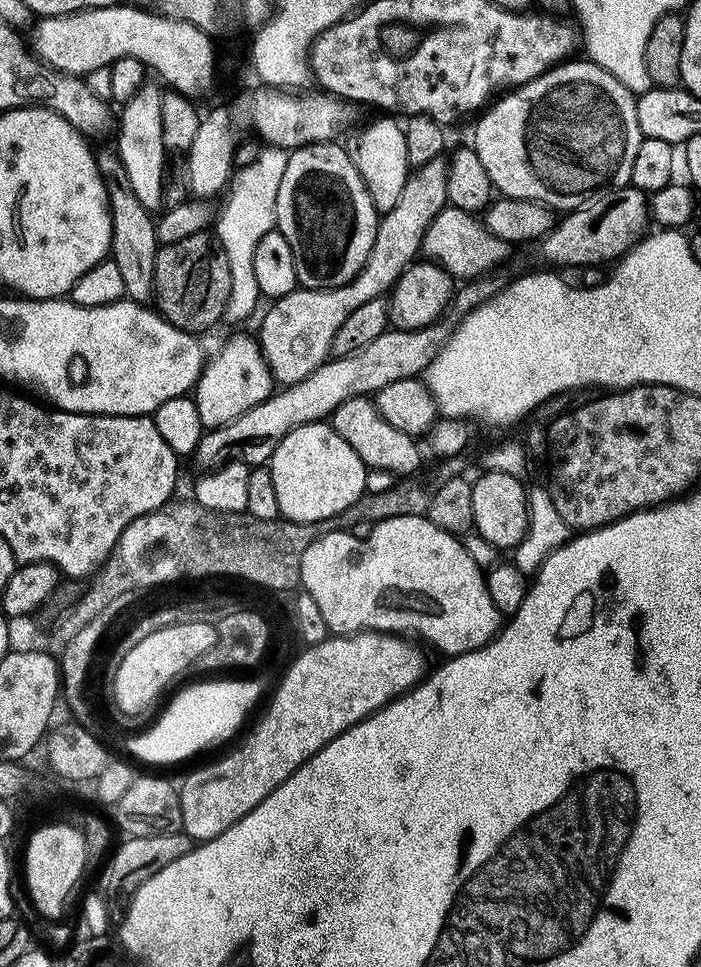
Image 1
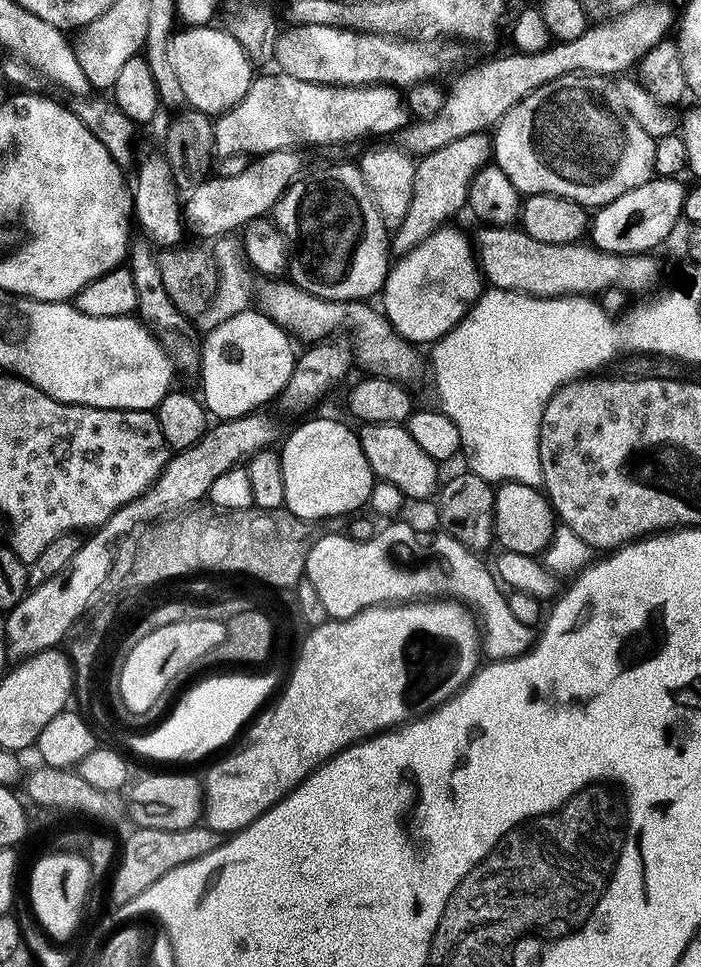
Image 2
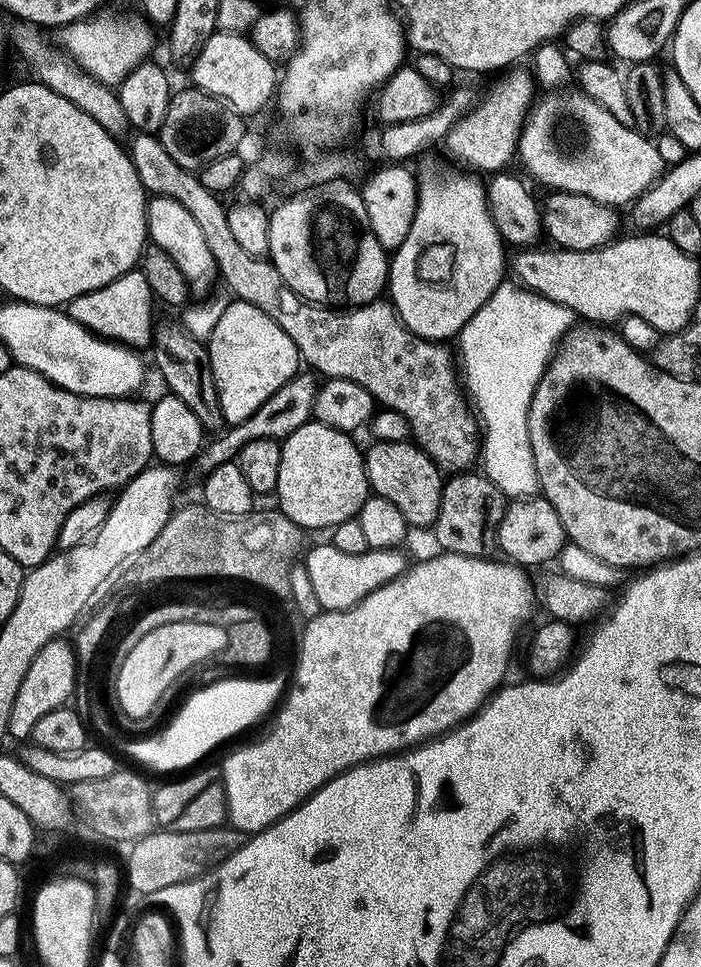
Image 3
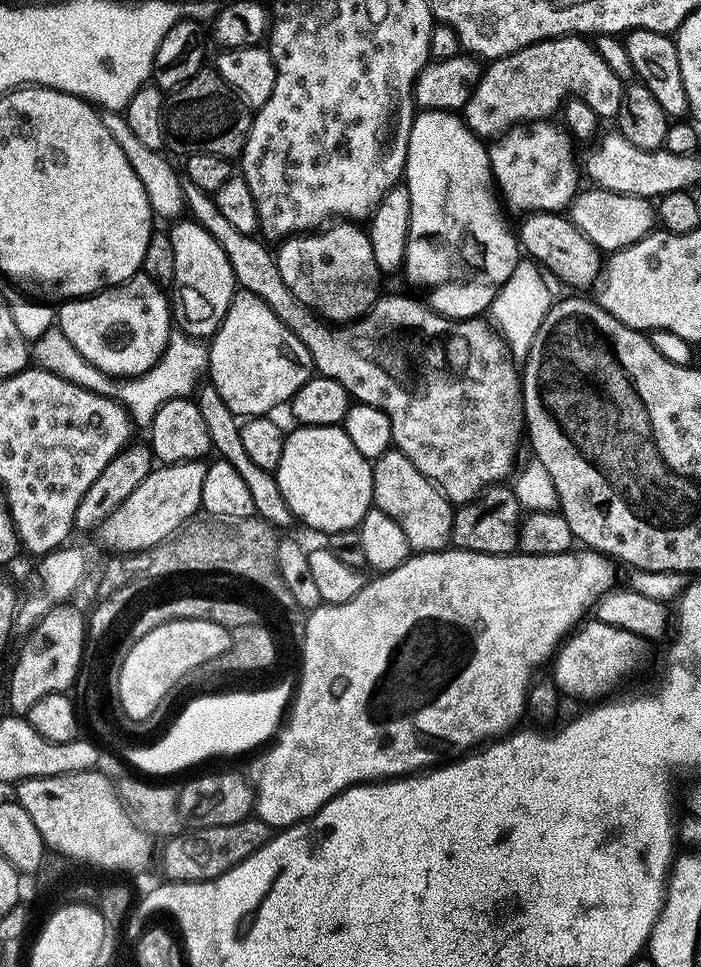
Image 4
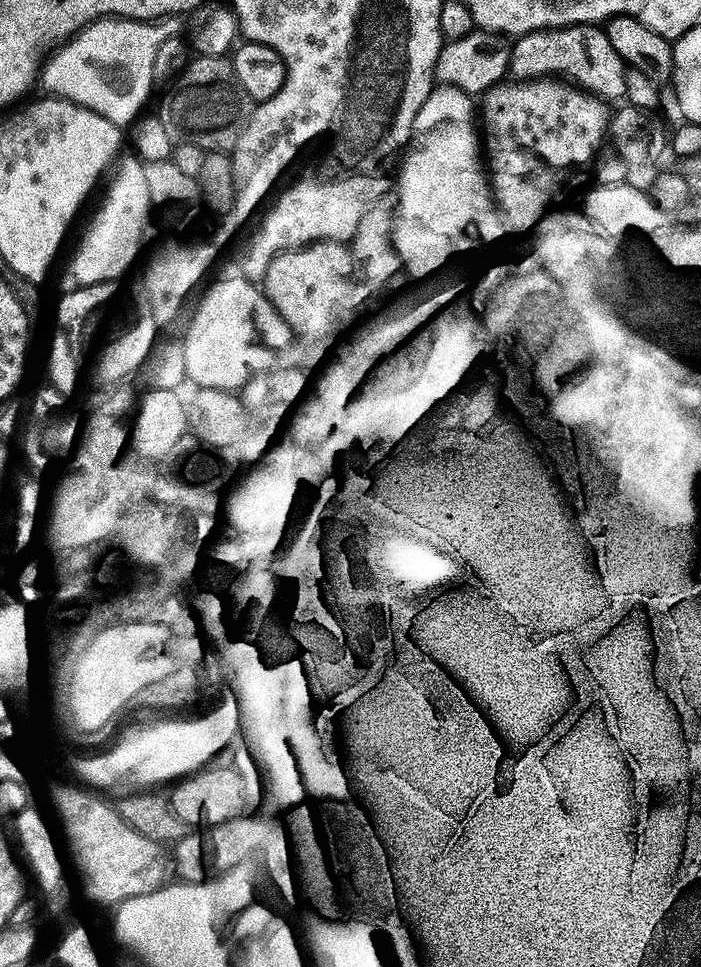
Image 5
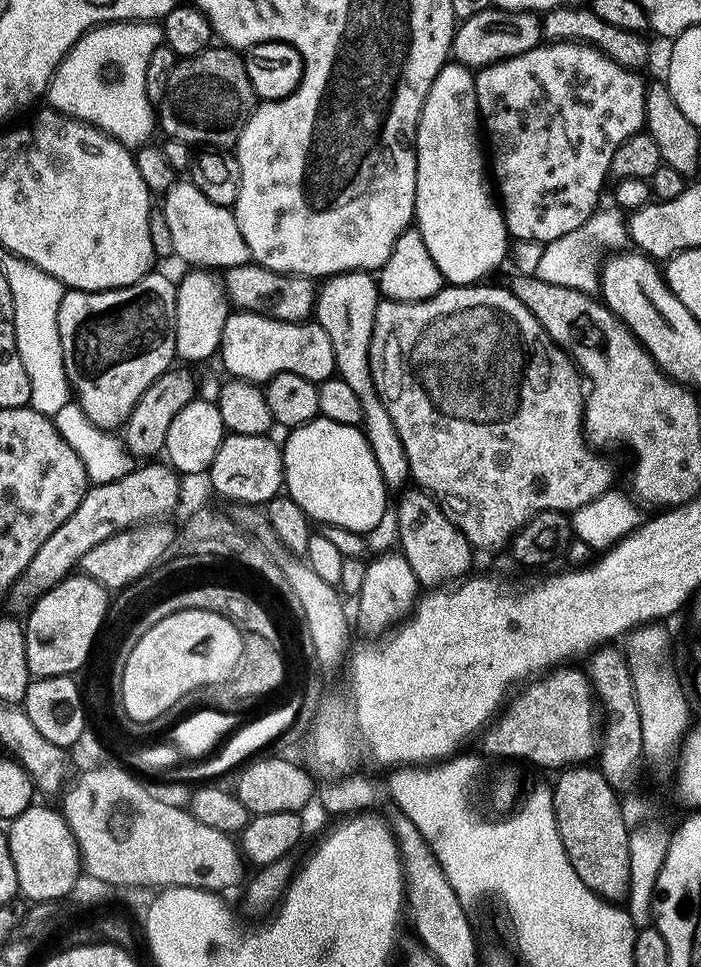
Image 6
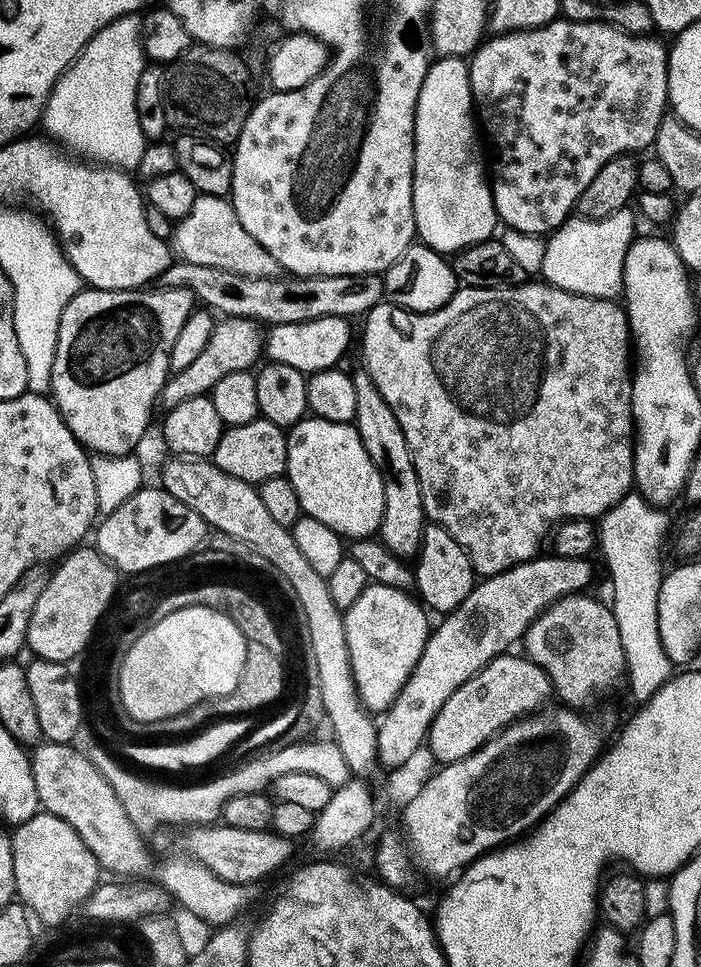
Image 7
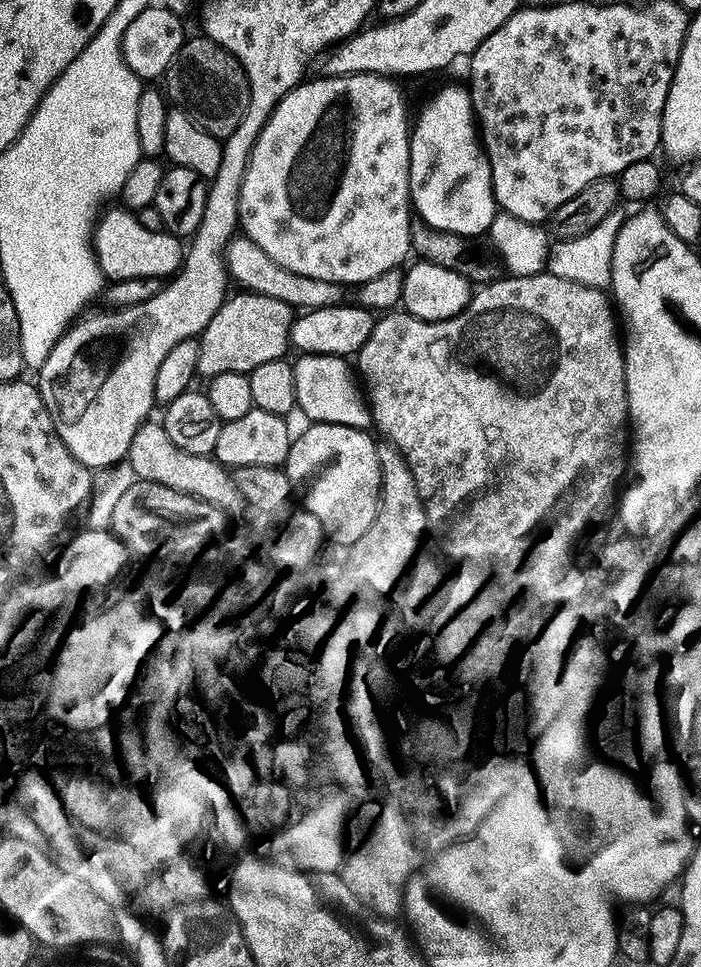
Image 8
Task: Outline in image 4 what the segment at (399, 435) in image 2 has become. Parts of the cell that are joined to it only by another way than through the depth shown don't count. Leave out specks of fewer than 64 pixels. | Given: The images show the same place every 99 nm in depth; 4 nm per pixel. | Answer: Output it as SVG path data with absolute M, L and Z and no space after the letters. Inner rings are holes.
M395 450L383 452L377 460L371 461L371 466L372 503L378 510L382 510L382 514L390 514L390 518L394 518L398 526L402 526L409 549L416 554L445 551L452 544L454 508L445 498L444 493L426 478L426 474L422 474L422 470L418 470L418 466L414 466L414 462L410 462L410 458L406 458L406 454L401 452Z

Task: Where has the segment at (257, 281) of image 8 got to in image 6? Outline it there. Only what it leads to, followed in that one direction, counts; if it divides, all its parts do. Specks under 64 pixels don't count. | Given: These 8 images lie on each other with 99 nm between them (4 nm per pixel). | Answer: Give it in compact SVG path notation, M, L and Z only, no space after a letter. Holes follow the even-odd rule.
M177 182L169 192L163 193L162 200L176 260L185 260L188 266L200 270L225 270L252 260L250 246L246 246L246 238L242 238L242 230L238 230L232 208L210 202L210 198L206 198L206 194L191 182Z

